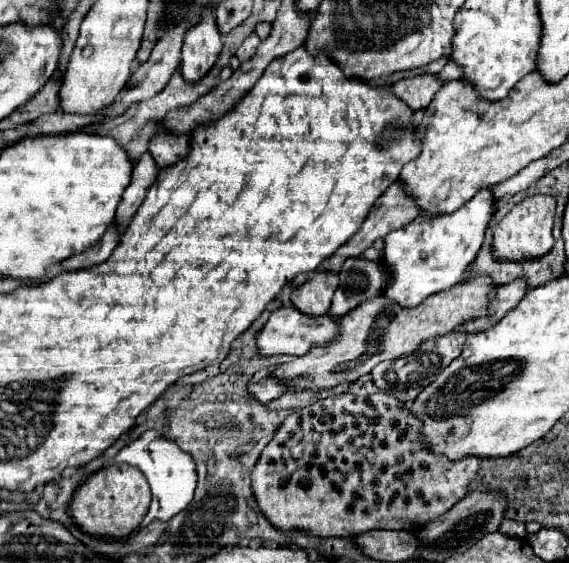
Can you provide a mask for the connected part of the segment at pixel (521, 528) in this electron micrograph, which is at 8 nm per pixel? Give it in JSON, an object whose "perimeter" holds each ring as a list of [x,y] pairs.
{"perimeter":[[[504,519],[504,521],[502,521],[502,527],[500,527],[500,533],[508,535],[508,537],[524,539],[524,537],[526,537],[526,523],[514,521],[514,519]]]}

